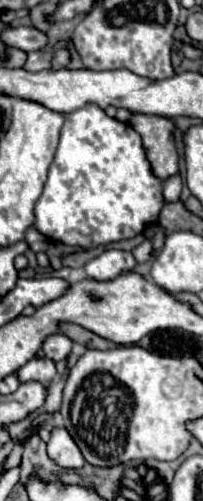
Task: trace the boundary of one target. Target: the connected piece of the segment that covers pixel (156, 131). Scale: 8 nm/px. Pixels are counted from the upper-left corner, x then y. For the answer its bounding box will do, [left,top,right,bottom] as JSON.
[128,113,180,181]

